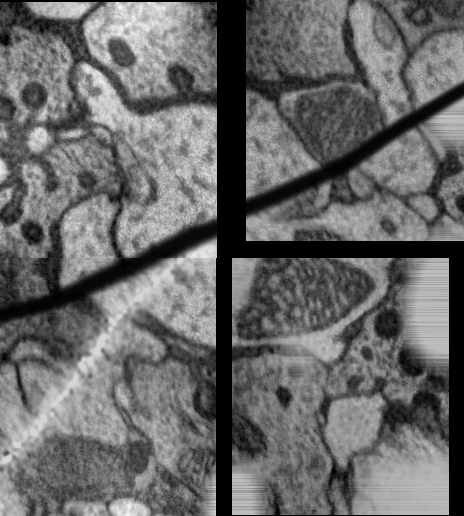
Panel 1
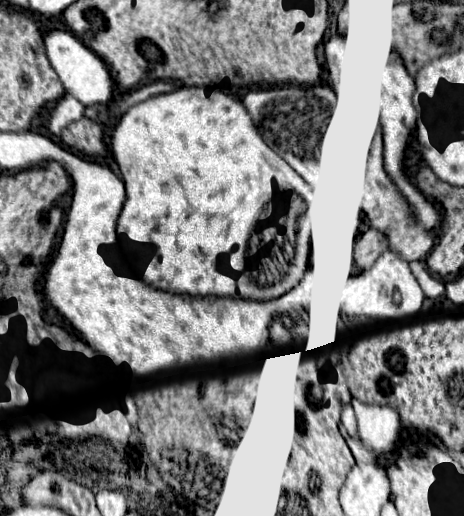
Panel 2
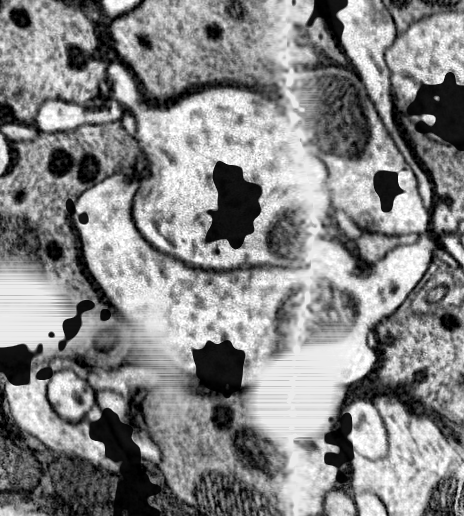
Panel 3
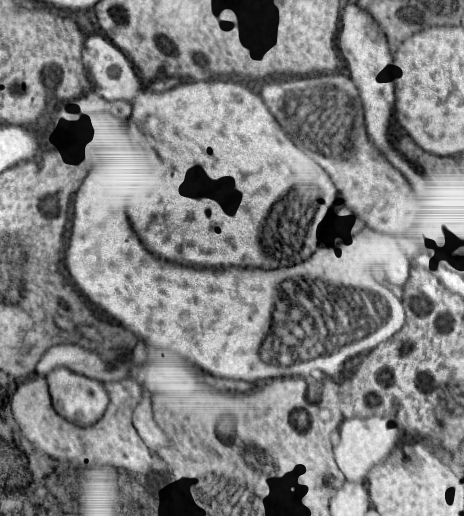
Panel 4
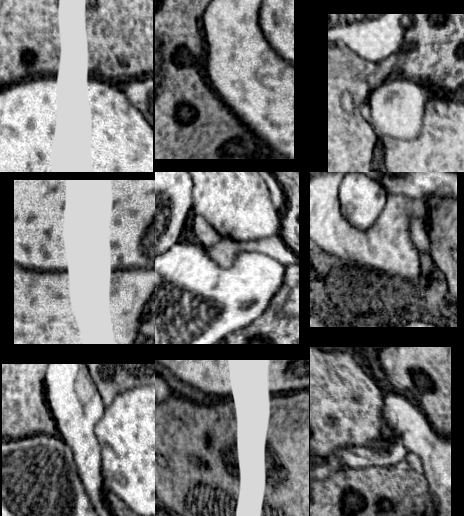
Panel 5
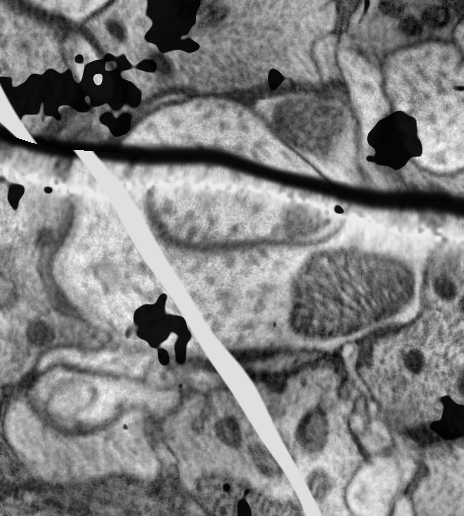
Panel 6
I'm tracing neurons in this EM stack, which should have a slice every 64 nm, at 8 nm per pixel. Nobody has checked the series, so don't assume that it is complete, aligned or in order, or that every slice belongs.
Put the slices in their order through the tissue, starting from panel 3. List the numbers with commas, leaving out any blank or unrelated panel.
3, 5, 1, 4, 2, 6

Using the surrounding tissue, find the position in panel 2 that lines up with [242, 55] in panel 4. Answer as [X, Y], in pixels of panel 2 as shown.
[231, 61]

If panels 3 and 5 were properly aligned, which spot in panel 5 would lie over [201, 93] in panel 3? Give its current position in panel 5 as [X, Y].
[30, 84]

